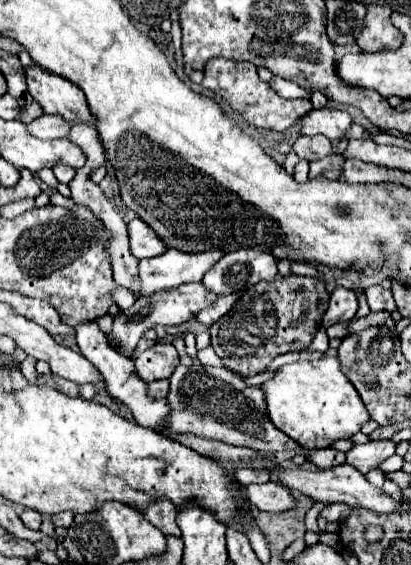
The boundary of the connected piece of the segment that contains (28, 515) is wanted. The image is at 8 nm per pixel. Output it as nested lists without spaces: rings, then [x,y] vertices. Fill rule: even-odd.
[[[24,510],[20,514],[20,520],[24,522],[24,526],[32,528],[32,530],[40,530],[40,520],[42,520],[42,514],[40,512],[34,512],[34,510]]]

